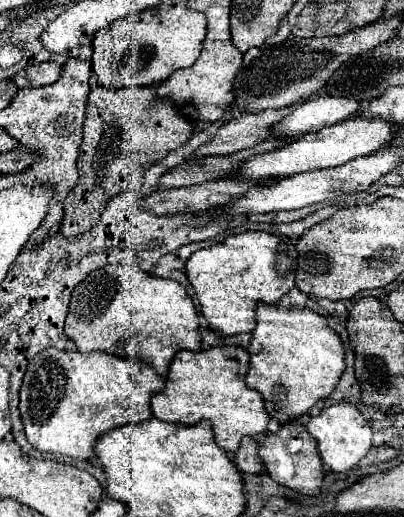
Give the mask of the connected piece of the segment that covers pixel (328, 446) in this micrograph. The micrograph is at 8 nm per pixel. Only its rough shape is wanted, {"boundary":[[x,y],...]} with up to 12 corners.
{"boundary":[[351,403],[323,409],[307,431],[323,463],[349,471],[371,449]]}

